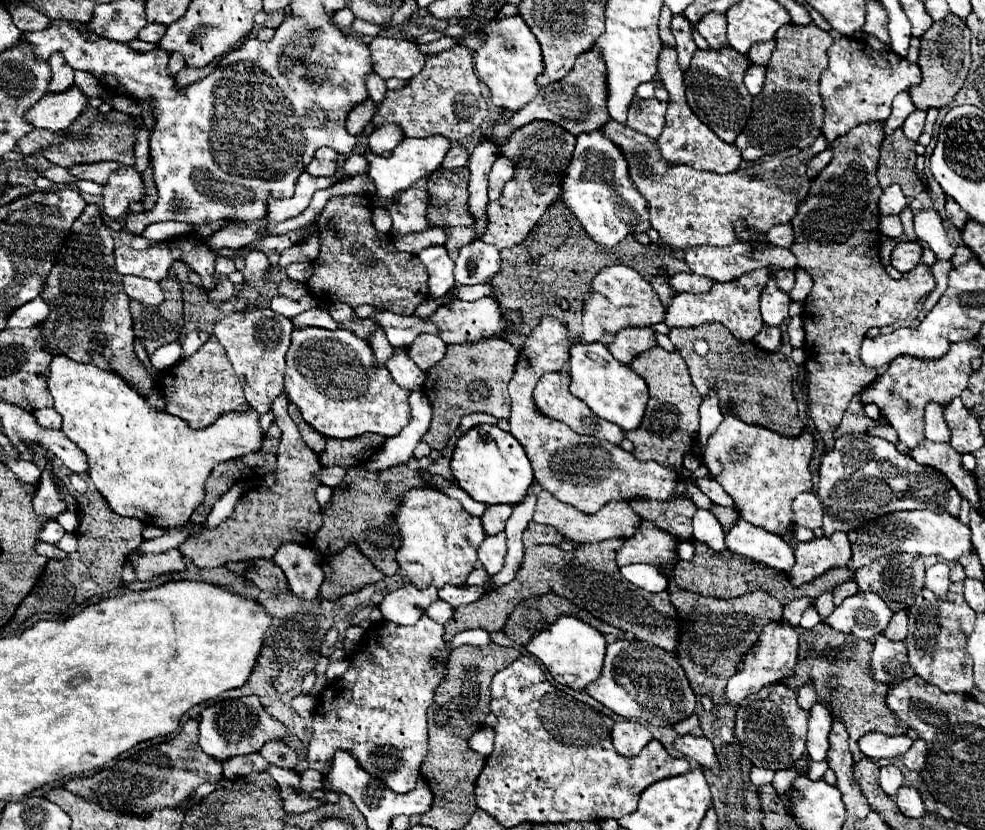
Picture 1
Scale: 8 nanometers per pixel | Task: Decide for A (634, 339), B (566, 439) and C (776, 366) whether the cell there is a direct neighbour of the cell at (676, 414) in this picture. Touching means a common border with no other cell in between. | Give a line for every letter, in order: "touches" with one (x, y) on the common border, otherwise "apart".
A: touches (642, 352)
B: touches (654, 461)
C: touches (689, 373)

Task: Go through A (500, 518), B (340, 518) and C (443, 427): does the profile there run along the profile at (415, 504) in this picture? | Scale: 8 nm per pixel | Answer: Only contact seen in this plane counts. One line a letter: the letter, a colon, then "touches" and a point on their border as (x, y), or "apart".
A: touches (482, 525)
B: touches (397, 522)
C: apart

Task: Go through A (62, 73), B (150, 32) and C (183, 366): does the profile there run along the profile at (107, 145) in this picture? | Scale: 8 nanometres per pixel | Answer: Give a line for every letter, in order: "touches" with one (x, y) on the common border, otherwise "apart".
A: apart
B: apart
C: apart

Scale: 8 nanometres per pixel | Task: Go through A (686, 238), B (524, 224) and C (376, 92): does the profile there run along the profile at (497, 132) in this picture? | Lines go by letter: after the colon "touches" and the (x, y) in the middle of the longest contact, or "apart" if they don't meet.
A: touches (604, 123)
B: touches (540, 120)
C: apart

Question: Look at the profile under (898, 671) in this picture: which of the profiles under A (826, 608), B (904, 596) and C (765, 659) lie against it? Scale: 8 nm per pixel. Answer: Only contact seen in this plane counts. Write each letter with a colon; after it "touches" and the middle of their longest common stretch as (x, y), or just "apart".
A: apart
B: apart
C: apart

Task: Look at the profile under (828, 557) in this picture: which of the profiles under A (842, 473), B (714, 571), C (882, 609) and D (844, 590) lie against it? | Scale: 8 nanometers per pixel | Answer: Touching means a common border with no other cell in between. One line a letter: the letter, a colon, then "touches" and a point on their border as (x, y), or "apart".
A: touches (832, 533)
B: touches (811, 581)
C: apart
D: apart

